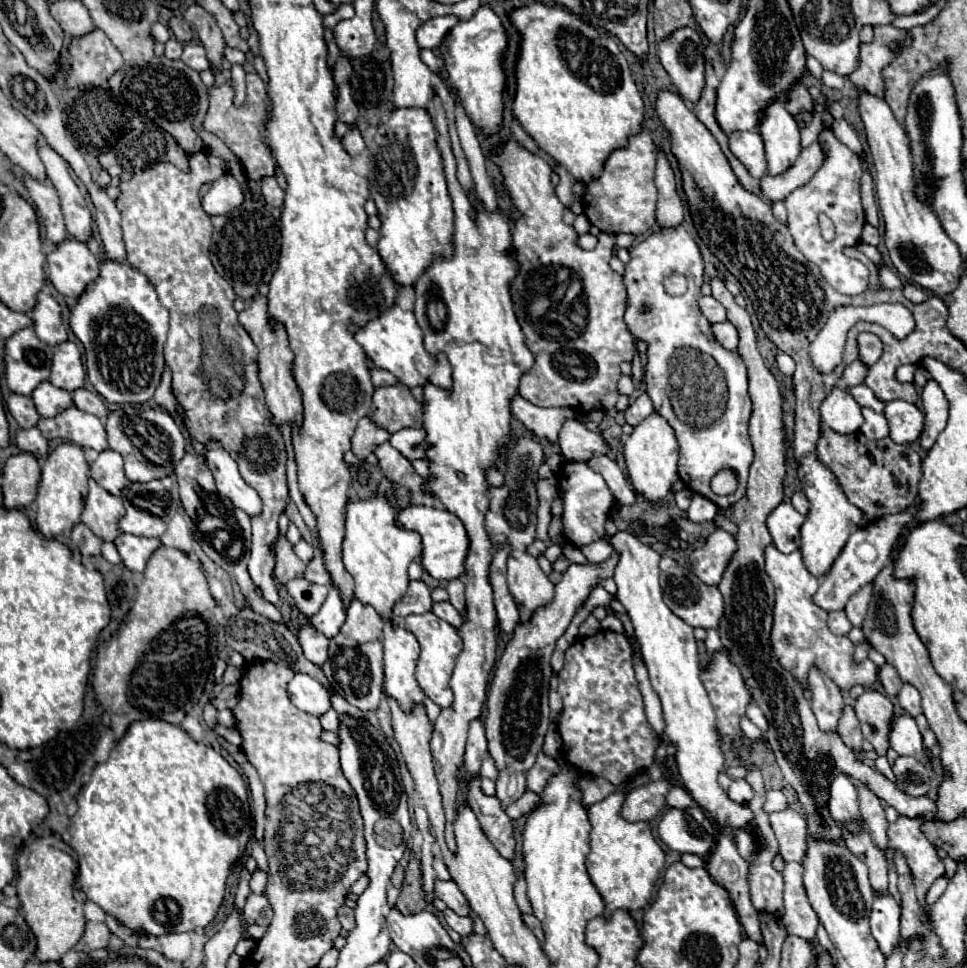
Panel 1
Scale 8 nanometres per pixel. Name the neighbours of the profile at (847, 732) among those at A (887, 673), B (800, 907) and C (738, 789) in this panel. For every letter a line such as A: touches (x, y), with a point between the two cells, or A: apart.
A: apart
B: apart
C: apart

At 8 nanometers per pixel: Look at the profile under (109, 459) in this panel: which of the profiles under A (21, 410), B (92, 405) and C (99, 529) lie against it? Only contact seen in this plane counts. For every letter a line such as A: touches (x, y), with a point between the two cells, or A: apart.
A: apart
B: apart
C: touches (103, 487)

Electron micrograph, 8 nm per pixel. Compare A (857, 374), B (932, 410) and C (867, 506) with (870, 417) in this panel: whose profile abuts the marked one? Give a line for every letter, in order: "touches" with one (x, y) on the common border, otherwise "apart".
A: apart
B: apart
C: touches (871, 439)

